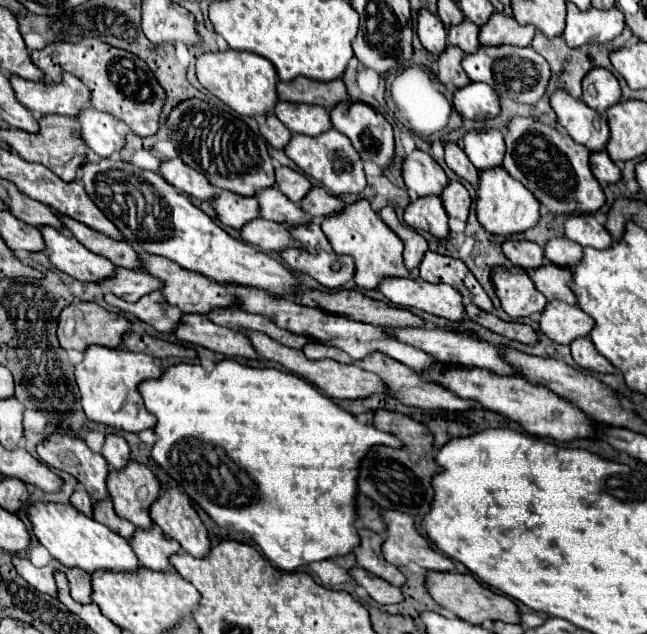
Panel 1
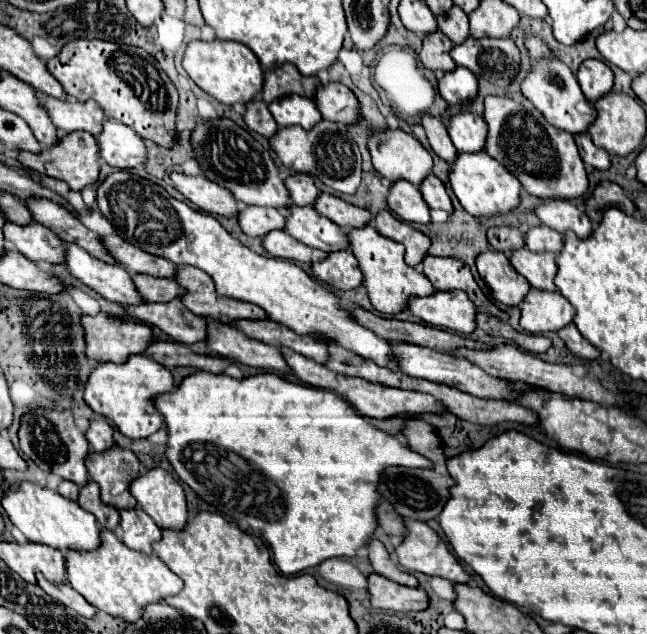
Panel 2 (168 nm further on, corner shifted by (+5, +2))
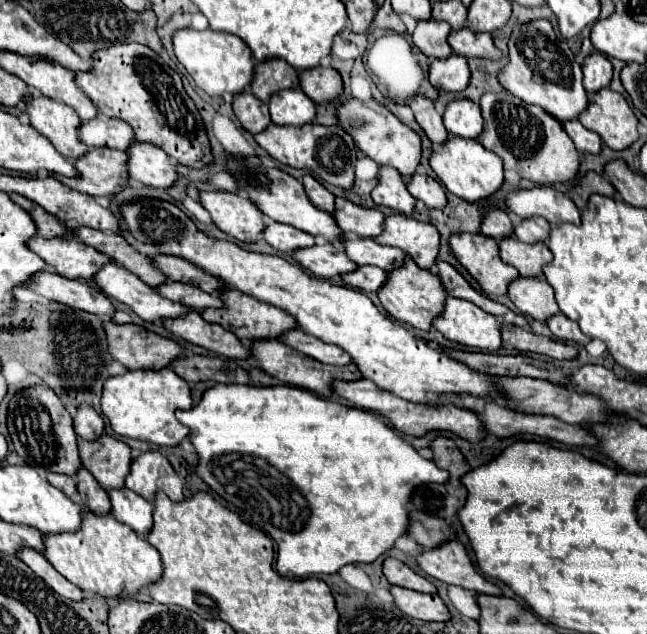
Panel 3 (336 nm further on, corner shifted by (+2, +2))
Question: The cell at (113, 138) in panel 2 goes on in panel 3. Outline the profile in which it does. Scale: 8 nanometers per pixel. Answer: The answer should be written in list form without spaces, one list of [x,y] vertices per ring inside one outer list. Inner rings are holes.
[[[135,143],[127,151],[131,179],[151,187],[169,189],[177,181],[177,167],[171,157],[151,143]]]

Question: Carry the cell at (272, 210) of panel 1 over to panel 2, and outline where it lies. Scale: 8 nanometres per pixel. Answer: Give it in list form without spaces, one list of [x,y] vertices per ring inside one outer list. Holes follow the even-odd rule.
[[[288,207],[284,231],[300,243],[322,251],[348,249],[346,229],[338,227],[328,217],[322,217],[314,207]]]

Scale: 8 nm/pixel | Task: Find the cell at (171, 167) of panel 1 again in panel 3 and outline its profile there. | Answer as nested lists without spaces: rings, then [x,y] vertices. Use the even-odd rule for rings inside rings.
[[[211,191],[201,193],[201,203],[223,233],[235,237],[239,243],[259,241],[265,229],[263,213],[249,199],[243,199],[235,193]]]

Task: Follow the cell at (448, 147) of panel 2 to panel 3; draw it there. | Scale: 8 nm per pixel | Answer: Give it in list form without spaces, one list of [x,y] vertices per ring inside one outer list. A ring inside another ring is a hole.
[[[415,95],[415,99],[411,99],[411,103],[407,103],[407,105],[413,109],[415,121],[421,125],[421,129],[431,139],[431,143],[441,145],[447,141],[449,133],[447,133],[443,121],[441,121],[441,115],[437,113],[431,99],[427,99],[423,95]]]

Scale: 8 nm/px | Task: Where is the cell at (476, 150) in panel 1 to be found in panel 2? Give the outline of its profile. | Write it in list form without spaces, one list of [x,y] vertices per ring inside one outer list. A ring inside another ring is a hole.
[[[464,111],[450,119],[448,133],[458,153],[480,153],[484,151],[488,125],[480,115],[472,115]]]

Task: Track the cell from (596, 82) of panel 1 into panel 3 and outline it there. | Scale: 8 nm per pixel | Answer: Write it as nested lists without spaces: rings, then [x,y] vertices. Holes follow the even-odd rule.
[[[593,53],[589,57],[585,57],[583,61],[583,85],[587,93],[595,93],[603,87],[609,87],[611,81],[611,63],[605,55],[601,53]]]

